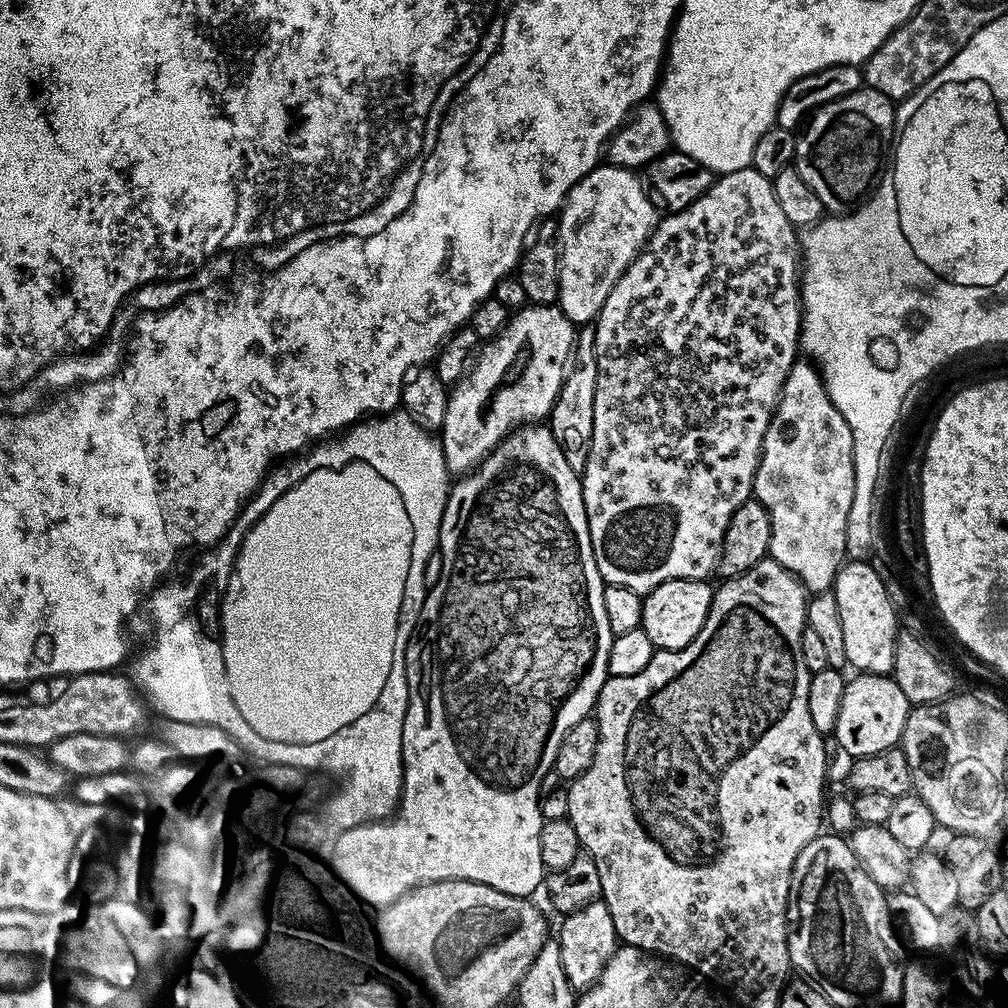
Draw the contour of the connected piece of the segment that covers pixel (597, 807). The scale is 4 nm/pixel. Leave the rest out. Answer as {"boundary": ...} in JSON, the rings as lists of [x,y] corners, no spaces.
{"boundary":[[[771,558],[758,561],[750,570],[746,570],[740,576],[725,579],[723,583],[724,585],[721,588],[717,587],[712,593],[712,605],[708,611],[708,617],[702,626],[702,630],[698,630],[694,642],[690,642],[685,648],[679,648],[673,652],[667,650],[653,651],[646,670],[638,670],[638,674],[609,676],[608,681],[602,686],[594,709],[596,722],[594,758],[585,772],[578,779],[571,781],[567,785],[570,810],[566,819],[573,824],[574,830],[577,831],[583,851],[590,853],[594,858],[594,866],[598,866],[600,895],[604,904],[611,910],[616,935],[624,944],[641,948],[644,952],[655,954],[661,958],[671,958],[675,963],[691,970],[693,973],[699,974],[701,977],[709,976],[710,979],[717,980],[722,987],[729,988],[730,991],[737,992],[740,996],[752,996],[755,992],[762,991],[767,986],[768,979],[788,960],[788,906],[794,895],[796,863],[802,854],[802,850],[806,850],[808,843],[815,840],[822,832],[822,821],[825,819],[826,811],[824,775],[828,772],[828,752],[824,749],[824,744],[826,744],[825,737],[817,734],[814,730],[814,721],[810,718],[810,678],[812,673],[806,670],[806,662],[802,662],[802,634],[808,618],[809,602],[804,585],[800,583],[800,579],[797,576],[790,574],[790,570],[786,570],[779,562]]]}

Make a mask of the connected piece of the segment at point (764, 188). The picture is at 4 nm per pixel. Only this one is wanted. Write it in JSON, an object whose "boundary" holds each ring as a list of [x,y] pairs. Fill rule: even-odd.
{"boundary":[[[752,167],[725,172],[717,175],[712,181],[710,190],[698,202],[686,206],[686,210],[669,212],[657,223],[656,229],[648,237],[644,248],[630,262],[627,270],[618,278],[614,290],[606,298],[602,306],[600,315],[594,321],[596,329],[596,357],[598,358],[598,382],[594,390],[594,434],[590,438],[590,458],[586,458],[586,466],[580,476],[580,485],[584,491],[584,505],[586,506],[586,518],[588,519],[588,529],[590,530],[590,542],[594,550],[594,562],[600,571],[605,585],[617,584],[626,586],[630,590],[641,594],[653,592],[662,582],[671,580],[708,580],[711,572],[717,571],[720,562],[720,551],[724,548],[724,535],[728,529],[730,518],[738,506],[742,506],[752,496],[752,483],[756,467],[760,461],[760,451],[762,450],[762,438],[766,438],[766,430],[770,426],[772,411],[776,409],[776,404],[780,400],[780,391],[786,382],[786,374],[790,374],[792,365],[798,359],[798,349],[800,348],[800,322],[802,319],[802,309],[800,306],[800,281],[802,279],[802,240],[798,235],[797,229],[793,228],[790,222],[786,222],[786,214],[782,214],[782,209],[778,207],[778,198],[774,198],[772,181],[768,180],[758,170]]]}

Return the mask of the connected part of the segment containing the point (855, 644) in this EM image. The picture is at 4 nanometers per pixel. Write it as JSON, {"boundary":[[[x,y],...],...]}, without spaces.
{"boundary":[[[862,560],[845,563],[836,575],[834,591],[838,614],[842,614],[842,635],[846,641],[848,664],[856,667],[855,671],[860,674],[889,675],[894,666],[898,610],[890,602],[886,586],[882,586],[882,578],[878,578],[875,567]]]}

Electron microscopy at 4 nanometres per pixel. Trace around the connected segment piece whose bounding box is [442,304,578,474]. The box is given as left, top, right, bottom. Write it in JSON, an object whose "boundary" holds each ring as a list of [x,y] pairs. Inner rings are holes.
{"boundary":[[[528,304],[515,309],[509,315],[505,328],[477,351],[470,370],[449,391],[442,429],[444,461],[449,473],[471,472],[513,428],[540,422],[551,416],[576,347],[577,331],[577,325],[572,324],[570,318],[566,318],[564,311],[551,304]]]}

